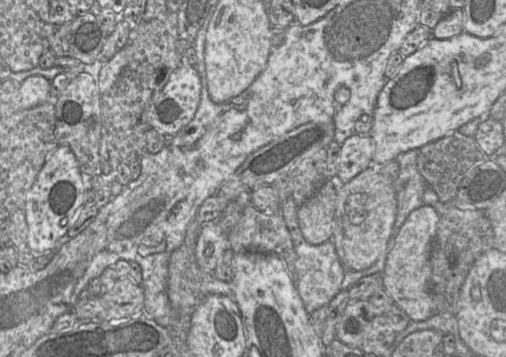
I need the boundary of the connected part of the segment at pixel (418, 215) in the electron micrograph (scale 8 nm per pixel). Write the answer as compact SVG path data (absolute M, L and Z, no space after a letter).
M423 205L413 210L400 228L381 273L384 289L412 321L427 320L438 312L429 293L429 277L431 274L430 250L439 222L440 215L430 205Z

